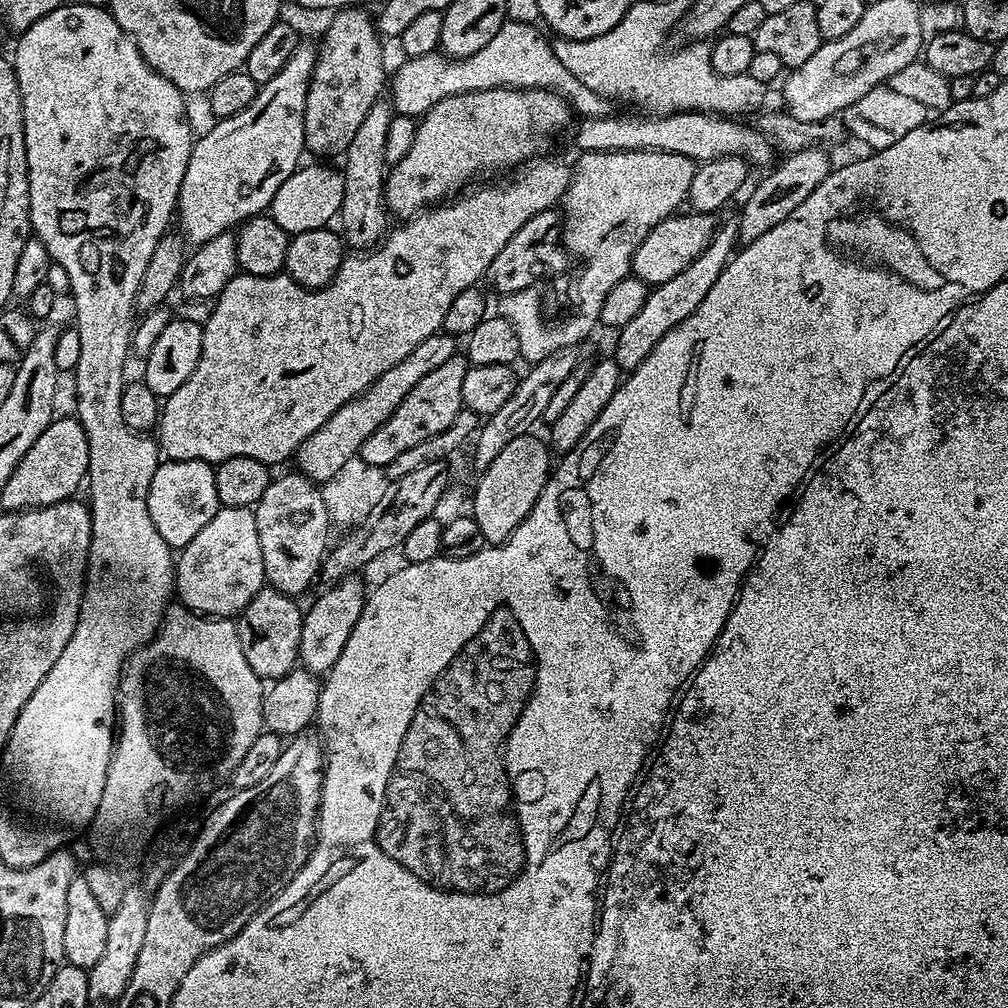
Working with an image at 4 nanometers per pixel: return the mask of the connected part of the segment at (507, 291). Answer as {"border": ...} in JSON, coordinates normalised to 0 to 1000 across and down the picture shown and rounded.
{"border":[[[546,205],[530,212],[530,216],[526,216],[526,220],[522,220],[522,224],[518,224],[518,228],[514,228],[514,232],[510,232],[510,236],[506,236],[506,240],[502,240],[502,244],[498,244],[498,249],[491,254],[490,260],[486,260],[480,278],[492,289],[492,292],[505,294],[514,288],[527,286],[541,276],[548,276],[544,274],[552,274],[556,269],[559,271],[564,265],[564,262],[565,255],[558,241],[557,211],[551,205]]]}

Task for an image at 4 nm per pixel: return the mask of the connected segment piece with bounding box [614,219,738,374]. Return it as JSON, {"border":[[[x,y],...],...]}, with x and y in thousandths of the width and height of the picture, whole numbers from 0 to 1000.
{"border":[[[726,217],[720,219],[719,222],[717,219],[706,233],[706,238],[700,244],[700,248],[696,248],[696,252],[692,252],[692,256],[688,256],[688,260],[685,260],[685,264],[681,264],[677,272],[665,276],[665,280],[650,283],[644,289],[641,300],[637,300],[637,308],[633,308],[633,312],[629,312],[629,315],[625,315],[625,319],[621,319],[621,323],[617,323],[610,330],[609,356],[616,370],[622,371],[633,363],[637,363],[645,347],[649,347],[649,343],[653,343],[653,339],[657,339],[657,335],[661,335],[665,327],[669,327],[669,323],[681,319],[681,315],[685,315],[685,312],[688,312],[688,308],[696,304],[696,296],[700,296],[700,292],[704,292],[704,284],[712,280],[712,272],[716,272],[716,268],[726,257],[731,242],[731,219]]]}

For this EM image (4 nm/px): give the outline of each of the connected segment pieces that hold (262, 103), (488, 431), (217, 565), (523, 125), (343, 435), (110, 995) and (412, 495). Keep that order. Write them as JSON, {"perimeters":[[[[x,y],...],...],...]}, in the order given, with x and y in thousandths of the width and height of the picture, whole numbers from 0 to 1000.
{"perimeters":[[[[299,42],[292,54],[288,54],[288,62],[284,62],[284,65],[276,69],[276,73],[272,73],[268,81],[257,84],[252,101],[248,101],[244,109],[223,119],[214,119],[211,127],[199,139],[197,136],[191,142],[177,199],[177,222],[179,218],[180,226],[178,229],[185,235],[188,243],[197,244],[208,240],[208,236],[233,227],[247,214],[259,213],[267,205],[276,187],[296,167],[299,162],[298,154],[303,154],[304,151],[302,110],[306,82],[313,64],[314,51],[313,43]]],[[[563,345],[557,349],[550,350],[549,353],[543,353],[540,357],[533,357],[527,362],[528,365],[524,370],[515,374],[510,391],[506,391],[506,396],[494,407],[490,407],[488,413],[483,414],[477,420],[470,434],[470,454],[468,460],[471,469],[480,468],[483,462],[494,454],[499,444],[506,438],[510,438],[510,435],[515,433],[523,433],[529,428],[528,425],[540,412],[546,394],[550,391],[550,387],[554,387],[554,383],[558,383],[558,379],[562,379],[562,375],[565,375],[567,368],[576,360],[574,348],[571,345]]],[[[219,503],[188,534],[185,543],[178,545],[173,556],[173,587],[182,602],[200,611],[234,613],[243,601],[263,582],[260,562],[260,538],[256,530],[254,509],[250,504]]],[[[487,87],[486,89],[476,89],[474,91],[463,91],[462,93],[450,93],[446,97],[438,97],[420,115],[416,116],[411,133],[411,145],[407,145],[403,157],[399,161],[388,164],[384,168],[381,180],[381,200],[386,211],[394,210],[397,214],[409,214],[412,210],[417,210],[421,206],[421,201],[433,202],[436,198],[440,198],[443,194],[448,194],[459,183],[464,183],[467,179],[472,179],[475,175],[484,175],[487,171],[500,171],[503,167],[508,167],[511,163],[520,163],[527,155],[532,155],[535,151],[540,151],[544,147],[544,138],[551,131],[560,131],[568,122],[569,112],[566,105],[560,100],[560,97],[552,91],[547,91],[541,87]]],[[[439,327],[433,329],[423,335],[423,339],[411,343],[411,347],[407,347],[407,351],[403,351],[403,355],[395,359],[395,363],[383,367],[383,371],[372,377],[358,393],[343,399],[343,403],[334,407],[318,425],[312,427],[312,431],[308,431],[308,435],[304,435],[304,438],[300,438],[300,442],[294,447],[292,460],[298,471],[320,478],[331,474],[331,470],[335,470],[335,466],[339,466],[343,458],[354,455],[359,438],[363,438],[363,435],[367,435],[367,431],[371,431],[371,427],[375,427],[375,423],[379,423],[379,419],[383,419],[383,415],[387,415],[387,411],[395,407],[395,399],[399,399],[399,395],[403,395],[403,391],[407,391],[407,387],[411,387],[411,383],[415,383],[415,379],[419,379],[419,375],[423,375],[427,367],[435,367],[438,359],[453,352],[452,341],[453,334],[445,333]]],[[[128,879],[117,903],[108,908],[105,919],[105,943],[102,944],[101,950],[97,950],[97,954],[93,954],[91,960],[86,961],[88,993],[114,994],[125,982],[125,978],[133,966],[133,954],[137,954],[137,945],[141,942],[141,935],[145,931],[148,900],[148,886],[142,880]]],[[[439,456],[427,458],[399,474],[386,478],[383,490],[379,490],[377,497],[371,501],[371,506],[363,510],[361,517],[345,526],[347,528],[334,540],[332,537],[326,543],[317,562],[316,578],[321,581],[335,579],[344,571],[354,568],[355,563],[361,563],[368,556],[375,555],[380,548],[385,548],[388,544],[396,545],[403,530],[407,530],[407,526],[411,526],[415,518],[426,515],[432,509],[429,507],[436,502],[437,495],[444,484],[444,462]]]]}

